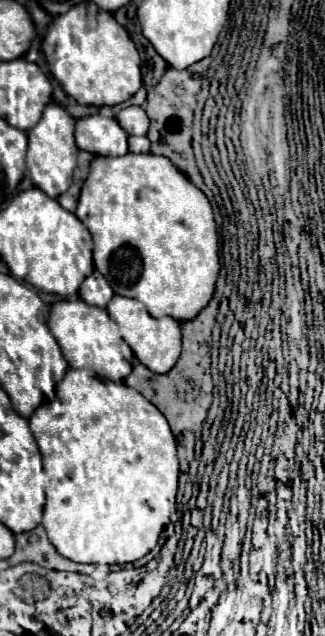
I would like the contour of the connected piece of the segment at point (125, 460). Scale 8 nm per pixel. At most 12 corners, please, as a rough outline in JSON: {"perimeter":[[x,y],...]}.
{"perimeter":[[68,369],[30,417],[42,527],[76,563],[156,547],[177,442],[138,391]]}

